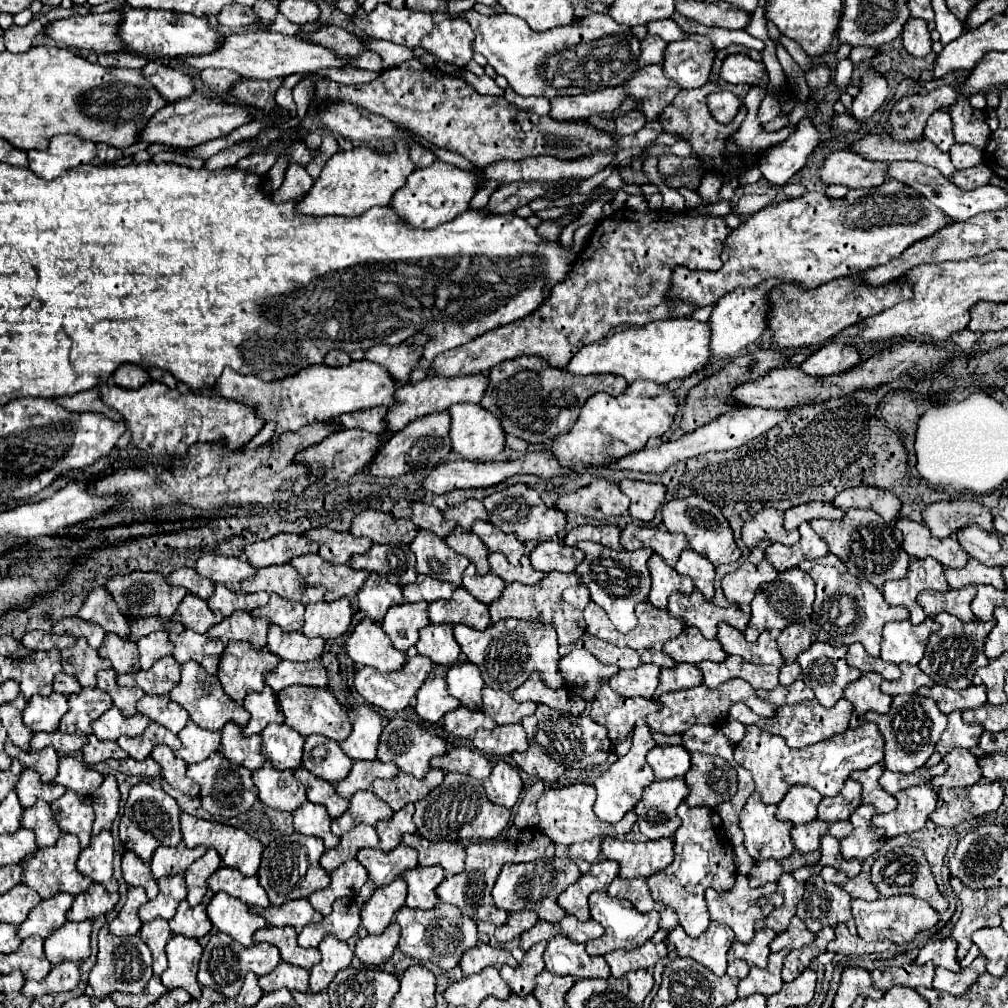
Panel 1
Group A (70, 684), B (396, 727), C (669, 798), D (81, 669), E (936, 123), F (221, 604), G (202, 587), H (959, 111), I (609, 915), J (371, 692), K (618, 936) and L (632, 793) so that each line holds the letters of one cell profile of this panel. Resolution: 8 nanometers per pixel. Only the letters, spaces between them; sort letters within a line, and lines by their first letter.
A
B
C
D
E
F
G
H
I K
J
L

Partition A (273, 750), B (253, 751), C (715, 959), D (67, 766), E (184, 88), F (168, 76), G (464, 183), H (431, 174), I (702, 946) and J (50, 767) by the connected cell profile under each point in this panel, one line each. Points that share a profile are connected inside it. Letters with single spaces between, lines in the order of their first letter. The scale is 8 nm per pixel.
A
B
C I
D
E F
G H
J

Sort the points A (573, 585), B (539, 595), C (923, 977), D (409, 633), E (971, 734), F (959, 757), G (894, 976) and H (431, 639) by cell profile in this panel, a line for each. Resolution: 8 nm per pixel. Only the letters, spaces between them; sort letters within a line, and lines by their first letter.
A B
C G
D
E
F
H

